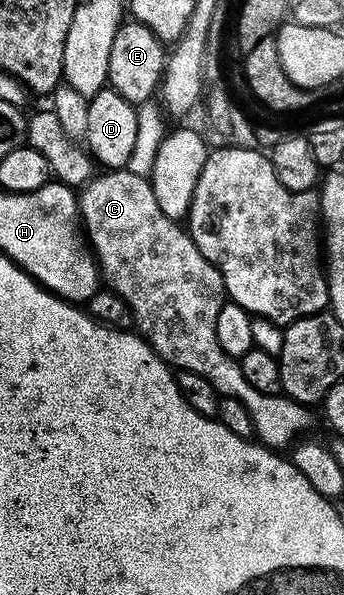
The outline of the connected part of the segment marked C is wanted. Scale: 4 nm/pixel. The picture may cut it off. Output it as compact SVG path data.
M126 167L114 171L107 171L104 172L104 174L104 177L99 175L88 181L86 185L82 186L81 192L78 194L81 228L85 234L85 240L95 258L95 263L99 267L99 275L102 284L110 289L111 292L117 294L117 296L130 299L129 304L135 315L135 325L138 326L138 328L143 328L141 333L147 344L167 362L168 366L174 367L176 370L188 369L189 371L193 371L205 379L209 379L209 383L213 383L213 387L220 395L232 397L233 399L241 399L241 403L245 403L245 407L253 419L255 437L258 438L262 444L266 445L268 449L272 451L283 451L283 448L285 448L287 444L290 446L296 438L303 435L298 435L298 433L303 433L310 427L312 410L308 408L308 406L301 404L301 402L293 400L292 397L286 395L274 397L273 395L265 395L261 391L257 391L257 387L252 387L249 382L245 380L245 375L241 372L238 360L234 357L230 357L230 355L223 350L221 343L217 339L217 311L221 311L221 307L225 300L223 280L219 274L219 269L213 263L209 263L205 259L205 255L201 255L201 251L197 251L197 243L193 243L190 232L188 232L180 222L171 221L169 215L165 215L165 211L161 211L161 206L157 204L157 199L153 196L153 187L151 186L150 180L148 180L147 177L131 173Z

